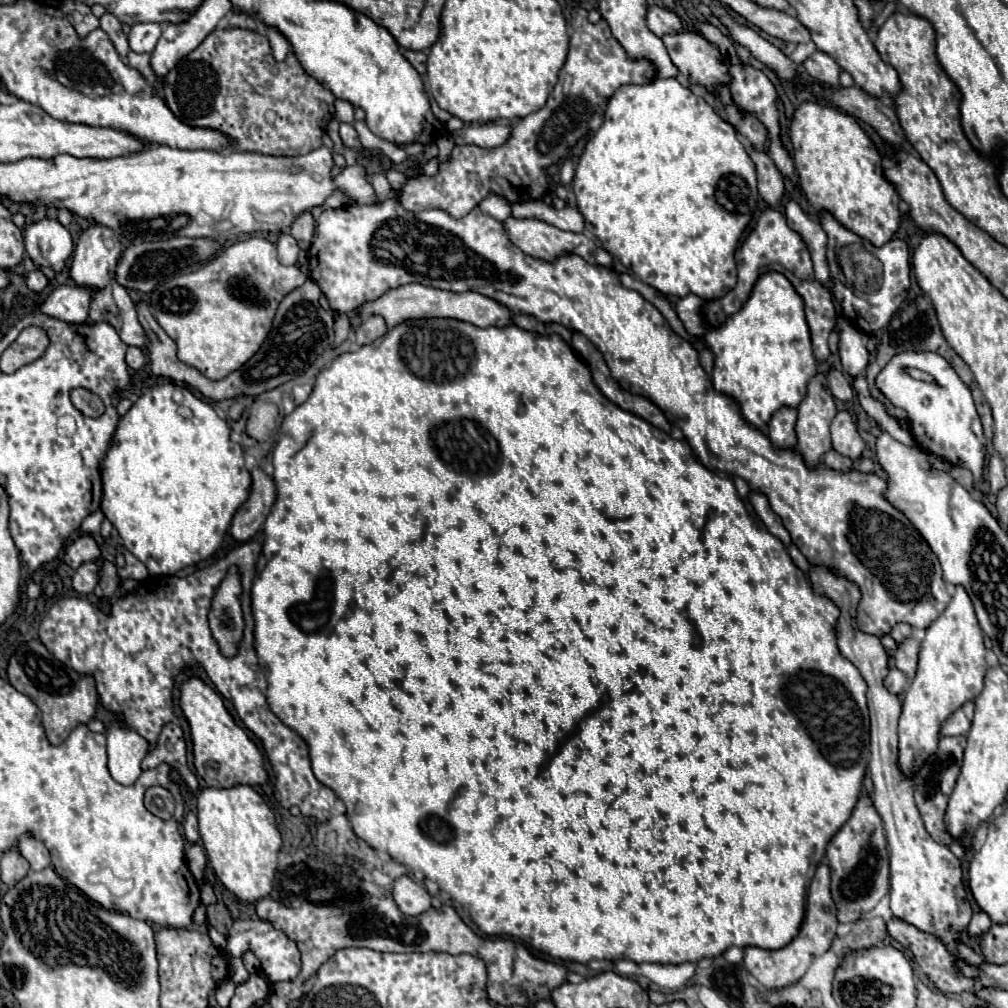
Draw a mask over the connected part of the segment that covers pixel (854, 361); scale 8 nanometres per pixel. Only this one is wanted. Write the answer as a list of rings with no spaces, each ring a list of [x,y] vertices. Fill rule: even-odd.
[[[845,317],[837,319],[837,329],[839,329],[839,355],[843,369],[851,377],[865,375],[865,369],[869,365],[869,351],[867,351],[867,341],[869,337],[855,329]]]

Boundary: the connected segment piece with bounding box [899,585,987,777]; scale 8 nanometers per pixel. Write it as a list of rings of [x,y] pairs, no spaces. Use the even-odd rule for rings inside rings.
[[[957,585],[947,609],[925,629],[917,675],[903,699],[903,713],[899,719],[899,765],[907,777],[919,769],[927,755],[935,753],[943,721],[965,701],[973,701],[983,691],[985,671],[983,631],[979,629],[973,603],[965,587]]]

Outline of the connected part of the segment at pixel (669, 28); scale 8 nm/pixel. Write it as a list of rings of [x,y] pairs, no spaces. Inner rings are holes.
[[[657,5],[647,7],[645,21],[647,21],[647,27],[649,27],[655,35],[659,35],[659,37],[663,37],[663,35],[667,35],[667,33],[677,33],[677,31],[681,31],[681,21],[679,21],[679,17],[677,17],[673,11],[665,9],[665,7],[657,7]]]

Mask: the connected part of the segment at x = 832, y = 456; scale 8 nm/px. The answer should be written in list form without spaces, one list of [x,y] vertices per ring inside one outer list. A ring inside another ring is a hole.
[[[833,449],[823,457],[823,463],[825,463],[825,467],[835,469],[835,471],[841,471],[841,473],[847,473],[847,471],[853,469],[853,461],[849,457],[843,457],[843,455],[835,453]]]

